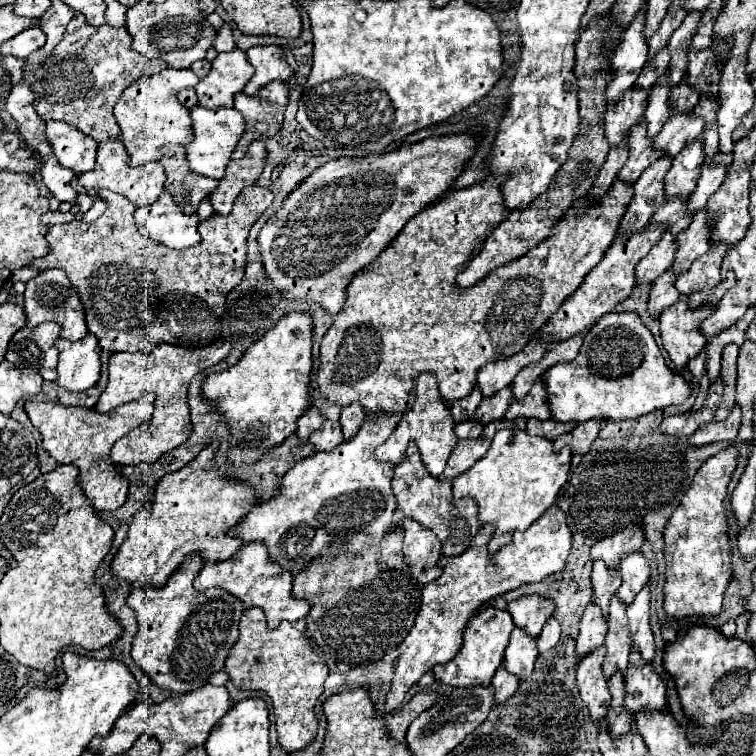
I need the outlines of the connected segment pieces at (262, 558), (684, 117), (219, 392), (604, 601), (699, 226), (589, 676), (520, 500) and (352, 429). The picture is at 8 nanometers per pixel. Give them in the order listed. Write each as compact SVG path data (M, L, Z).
M250 542L244 544L240 548L240 552L236 552L236 556L232 556L232 560L222 560L220 564L204 564L204 568L200 570L200 574L194 580L196 590L206 590L206 588L224 588L230 594L234 594L236 598L240 598L244 602L246 608L258 606L264 610L268 626L270 628L278 628L280 622L296 622L300 618L304 618L312 604L306 600L298 600L292 596L292 572L286 568L280 568L280 564L276 564L274 560L270 560L268 550L262 542Z
M680 112L666 120L660 136L654 140L656 150L664 150L666 156L674 158L686 142L694 140L704 128L704 118L696 116L694 112Z
M292 312L280 318L272 330L256 340L238 364L206 378L202 388L206 404L216 406L224 416L228 416L232 436L228 452L230 464L258 462L266 450L296 432L296 420L310 406L308 384L312 372L312 332L312 316Z
M602 560L594 562L592 570L592 588L594 588L594 600L602 608L604 616L608 616L610 598L620 588L620 572L618 568L608 568Z
M708 208L698 210L692 218L692 224L684 232L680 232L680 236L676 236L678 252L674 260L674 274L680 276L688 272L692 262L710 250L706 234L708 228L704 228L704 224L708 224Z
M604 646L594 648L578 662L578 688L584 704L588 706L594 720L604 720L610 708L610 692L608 680L602 674L602 660L604 660Z
M506 428L496 432L490 450L470 470L454 478L454 498L472 496L478 502L480 522L496 524L496 536L524 530L554 504L568 480L570 462L572 450L568 446L556 452L552 440Z
M348 404L348 408L342 408L340 424L342 424L346 440L358 432L362 420L364 420L364 408L360 408L360 404Z

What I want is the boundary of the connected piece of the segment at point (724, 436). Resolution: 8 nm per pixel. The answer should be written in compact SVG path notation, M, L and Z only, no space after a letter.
M736 404L726 420L722 422L712 420L708 424L702 424L694 434L694 446L704 446L716 440L734 440L740 428L740 420L742 420L742 412L740 406Z

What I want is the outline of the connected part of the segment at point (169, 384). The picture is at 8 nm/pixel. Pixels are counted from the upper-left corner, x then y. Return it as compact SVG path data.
M220 338L214 344L206 348L182 348L182 346L172 346L172 344L160 344L156 350L146 356L146 354L130 354L130 352L116 352L110 356L110 380L100 396L98 404L94 406L98 412L110 412L112 408L138 400L140 396L154 392L156 394L156 414L150 422L138 426L132 430L128 436L118 440L112 448L112 462L116 466L126 466L126 464L154 464L162 454L174 450L176 446L184 444L192 432L192 422L190 422L190 408L188 408L188 384L196 376L196 372L202 372L220 360L224 360L230 352L230 342Z

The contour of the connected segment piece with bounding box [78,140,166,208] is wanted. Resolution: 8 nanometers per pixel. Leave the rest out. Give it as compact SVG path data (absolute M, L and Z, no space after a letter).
M108 140L104 144L98 144L98 160L96 160L96 168L78 176L80 184L86 186L86 190L94 190L94 188L108 188L116 194L126 196L134 206L146 206L152 204L162 192L164 192L164 168L160 162L148 162L142 164L138 168L128 166L128 152L124 152L124 146L116 140Z

